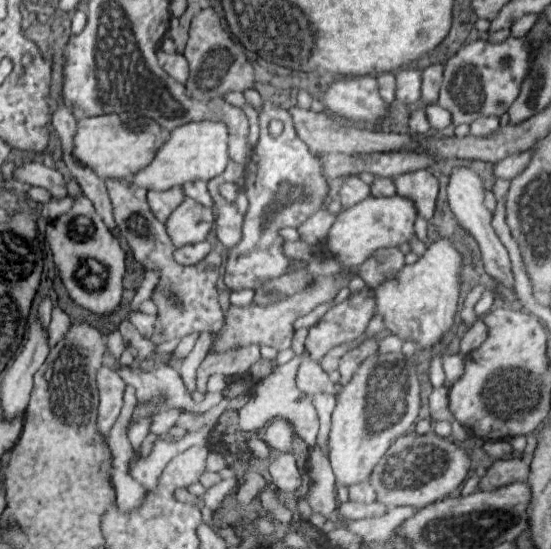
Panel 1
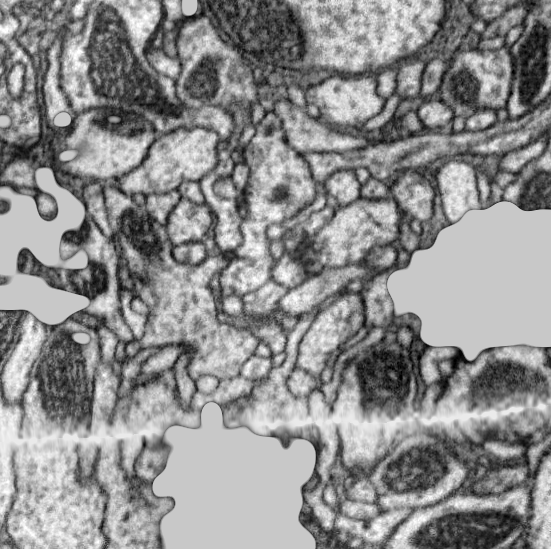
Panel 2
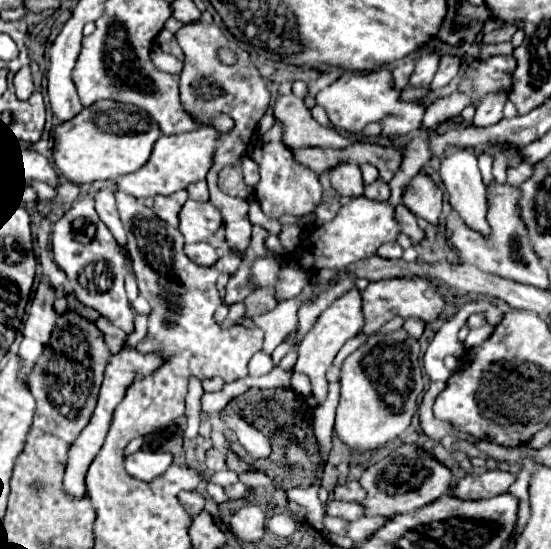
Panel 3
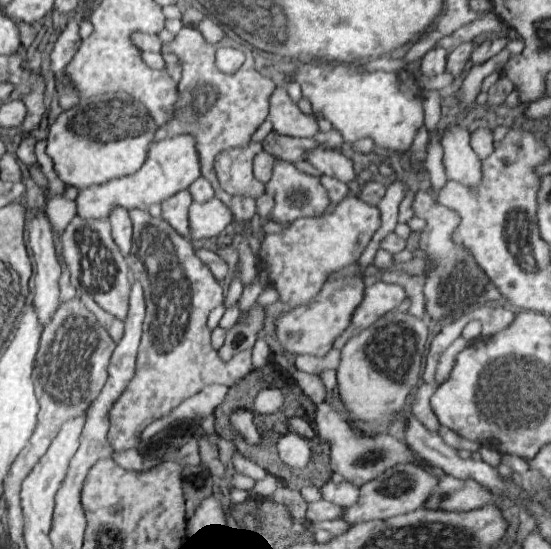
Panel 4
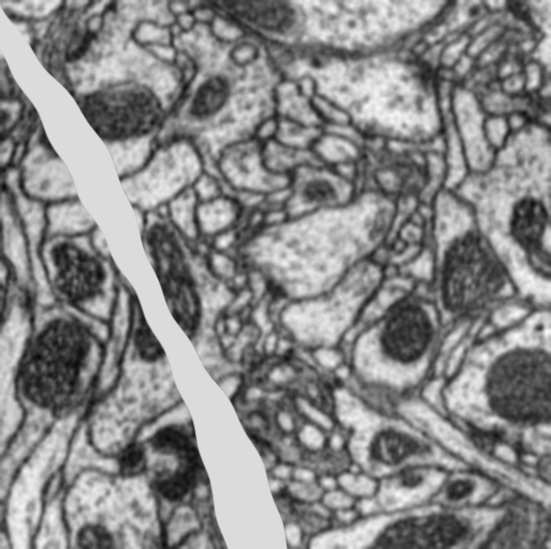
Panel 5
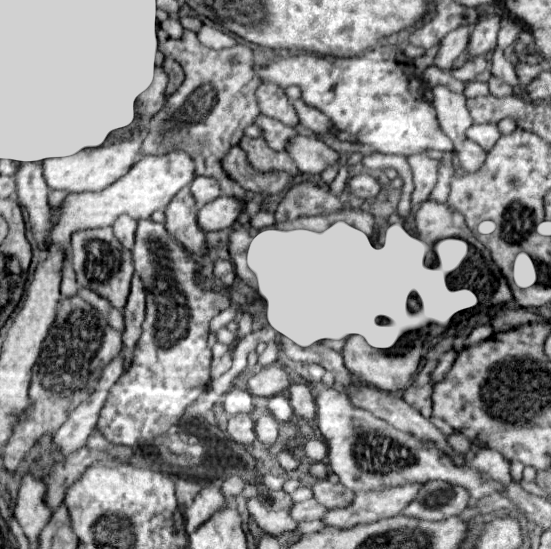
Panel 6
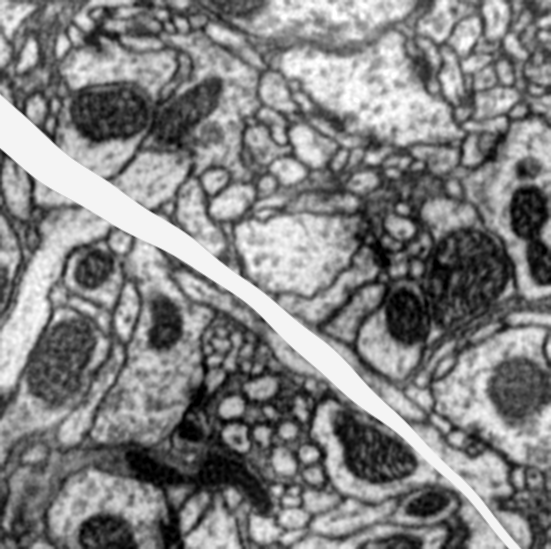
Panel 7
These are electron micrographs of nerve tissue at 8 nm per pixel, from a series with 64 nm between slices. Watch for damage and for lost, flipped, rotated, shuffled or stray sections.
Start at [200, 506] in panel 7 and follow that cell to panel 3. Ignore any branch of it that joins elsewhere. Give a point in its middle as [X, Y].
[206, 536]

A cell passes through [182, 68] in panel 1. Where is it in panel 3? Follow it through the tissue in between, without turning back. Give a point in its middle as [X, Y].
[164, 62]

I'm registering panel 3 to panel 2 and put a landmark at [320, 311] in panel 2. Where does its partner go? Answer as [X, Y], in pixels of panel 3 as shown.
[326, 310]

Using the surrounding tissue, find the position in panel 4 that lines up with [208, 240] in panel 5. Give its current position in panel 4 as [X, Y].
[205, 242]

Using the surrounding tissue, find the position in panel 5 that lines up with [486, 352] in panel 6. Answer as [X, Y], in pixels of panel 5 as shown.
[495, 348]

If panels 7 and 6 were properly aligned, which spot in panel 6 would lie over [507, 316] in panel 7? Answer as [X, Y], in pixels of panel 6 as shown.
[505, 318]

